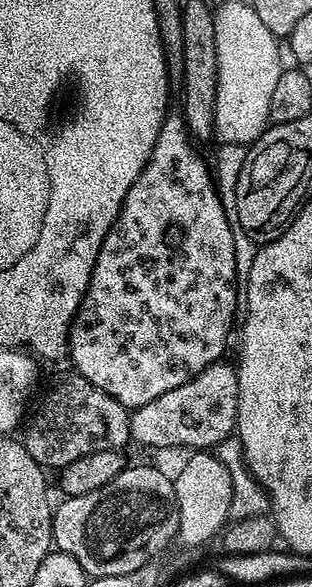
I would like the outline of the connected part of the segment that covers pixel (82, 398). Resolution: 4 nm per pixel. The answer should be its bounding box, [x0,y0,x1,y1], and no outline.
[22,371,132,471]

